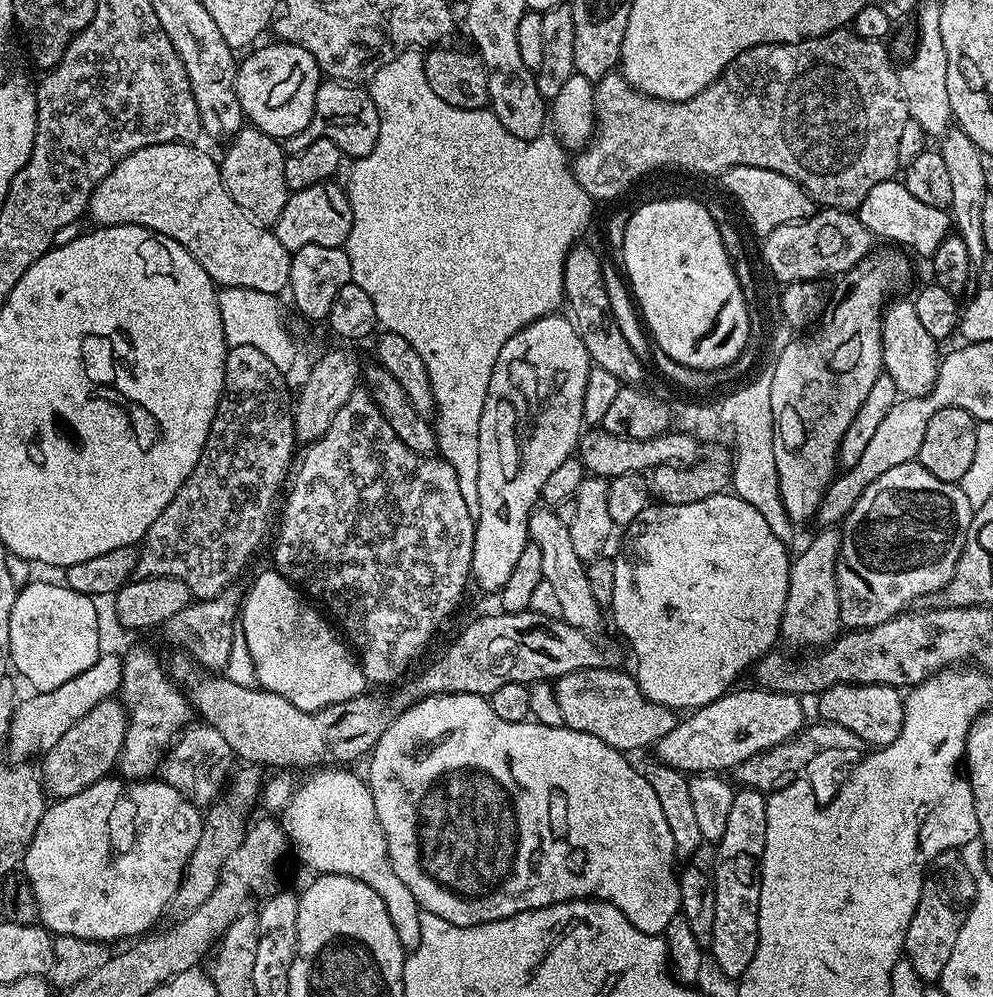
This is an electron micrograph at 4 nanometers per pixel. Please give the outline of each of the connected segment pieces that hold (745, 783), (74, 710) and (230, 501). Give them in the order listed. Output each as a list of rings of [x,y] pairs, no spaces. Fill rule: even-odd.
[[[821,720],[815,723],[809,723],[801,728],[797,736],[782,742],[778,746],[774,746],[769,752],[754,754],[754,758],[746,758],[746,762],[742,762],[734,770],[734,776],[736,776],[737,780],[735,780],[735,783],[746,788],[753,788],[765,794],[774,793],[779,788],[787,786],[790,781],[797,779],[803,773],[800,771],[807,764],[808,767],[815,765],[818,754],[823,751],[831,749],[852,750],[860,754],[867,749],[868,745],[864,739],[860,738],[858,734],[851,733],[849,729],[839,726],[838,723]]]
[[[101,654],[94,666],[90,666],[90,670],[82,670],[78,678],[70,678],[70,682],[62,682],[62,686],[49,692],[28,694],[32,696],[26,697],[25,700],[23,697],[12,710],[6,741],[9,752],[7,755],[13,761],[24,762],[32,758],[28,756],[34,755],[36,751],[39,753],[41,749],[52,748],[54,742],[58,742],[58,738],[62,738],[62,734],[66,734],[66,730],[70,730],[70,726],[74,726],[74,722],[82,718],[82,714],[90,714],[90,710],[94,710],[98,702],[115,697],[119,693],[123,665],[123,659],[119,655]]]
[[[234,346],[233,348],[228,349],[228,357],[224,360],[224,395],[220,398],[220,404],[216,408],[216,417],[214,418],[214,422],[210,426],[210,434],[206,438],[206,446],[202,450],[202,454],[200,455],[200,461],[198,462],[198,466],[194,466],[194,470],[192,472],[187,473],[184,485],[180,487],[178,490],[178,494],[174,494],[174,498],[170,502],[170,506],[166,506],[166,510],[162,510],[162,514],[158,514],[158,518],[154,522],[154,526],[150,526],[150,530],[144,535],[144,539],[138,548],[138,555],[136,557],[136,567],[134,569],[135,575],[137,577],[143,578],[146,576],[173,576],[174,578],[178,578],[182,582],[186,582],[186,586],[192,592],[193,597],[196,600],[209,600],[210,598],[214,598],[215,596],[222,595],[227,588],[233,587],[237,583],[236,579],[239,578],[240,575],[244,572],[244,567],[247,566],[248,563],[252,560],[252,555],[255,554],[256,551],[259,550],[260,547],[264,544],[264,535],[268,532],[268,515],[272,512],[272,503],[276,500],[276,487],[280,484],[280,479],[284,476],[284,471],[288,468],[288,459],[292,456],[292,444],[294,445],[294,441],[296,440],[296,427],[294,426],[294,422],[292,421],[292,410],[294,407],[294,396],[290,391],[288,393],[288,384],[286,381],[285,373],[280,372],[278,370],[278,366],[274,366],[274,362],[270,362],[270,358],[266,358],[266,354],[262,354],[262,350],[254,350],[254,346]]]

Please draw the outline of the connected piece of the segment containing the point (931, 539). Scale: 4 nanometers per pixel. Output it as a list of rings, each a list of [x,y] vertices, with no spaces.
[[[919,462],[894,466],[894,470],[886,470],[886,474],[874,478],[874,482],[870,482],[870,486],[866,486],[866,490],[862,490],[862,498],[858,498],[854,510],[850,510],[848,515],[844,517],[842,521],[844,529],[840,528],[838,532],[840,536],[840,553],[836,562],[836,578],[838,598],[840,599],[841,625],[848,630],[873,628],[890,618],[901,615],[909,606],[915,605],[912,603],[919,596],[928,596],[931,592],[932,595],[939,593],[940,589],[944,588],[952,580],[956,563],[962,554],[962,546],[966,542],[966,534],[972,521],[973,511],[959,484],[942,482],[942,478],[934,478],[934,474],[930,474],[930,470],[923,468]]]

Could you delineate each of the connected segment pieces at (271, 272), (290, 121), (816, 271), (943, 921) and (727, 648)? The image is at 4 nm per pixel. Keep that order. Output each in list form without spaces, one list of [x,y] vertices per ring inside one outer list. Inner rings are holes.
[[[192,142],[174,144],[155,144],[142,150],[134,150],[94,190],[88,203],[87,215],[96,219],[100,226],[110,224],[137,224],[154,230],[166,238],[174,238],[194,257],[198,266],[206,270],[212,283],[220,288],[245,288],[262,290],[262,294],[276,296],[288,288],[292,258],[286,246],[282,246],[271,227],[252,219],[241,210],[238,202],[230,198],[226,186],[220,177],[220,165],[217,157],[203,152]]]
[[[271,42],[257,52],[249,51],[236,70],[236,93],[247,123],[268,136],[294,138],[312,124],[314,102],[322,83],[322,73],[314,54],[300,44]]]
[[[822,208],[798,223],[778,226],[763,239],[762,256],[771,274],[781,283],[817,280],[830,272],[840,276],[871,255],[872,232],[866,230],[859,215],[847,209]]]
[[[959,851],[938,854],[938,858],[934,858],[928,865],[914,918],[910,918],[910,930],[906,930],[903,950],[903,955],[910,966],[914,966],[920,980],[939,981],[942,970],[946,970],[954,942],[958,942],[958,930],[962,930],[962,922],[966,922],[968,911],[972,909],[975,893],[976,883],[972,871],[966,866]]]
[[[721,494],[702,498],[702,502],[690,502],[682,506],[673,504],[653,503],[642,510],[634,522],[626,526],[628,532],[624,536],[624,545],[620,548],[620,557],[614,560],[614,598],[610,605],[612,616],[616,619],[616,628],[628,639],[632,652],[636,655],[636,669],[634,675],[636,684],[642,690],[642,694],[655,704],[661,704],[673,710],[695,710],[714,702],[719,696],[724,696],[737,683],[736,679],[744,671],[751,669],[757,660],[768,655],[777,647],[781,639],[780,623],[784,613],[784,603],[788,593],[788,569],[790,567],[790,555],[784,547],[785,541],[779,540],[766,526],[766,518],[750,506],[740,496],[735,494]]]

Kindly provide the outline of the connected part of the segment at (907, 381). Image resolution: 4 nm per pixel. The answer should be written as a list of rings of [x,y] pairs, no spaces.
[[[893,299],[885,307],[880,321],[882,322],[882,362],[883,371],[894,378],[894,386],[901,397],[925,396],[930,394],[938,378],[938,366],[942,355],[938,342],[930,338],[930,333],[922,327],[918,313],[914,311],[912,300]]]

